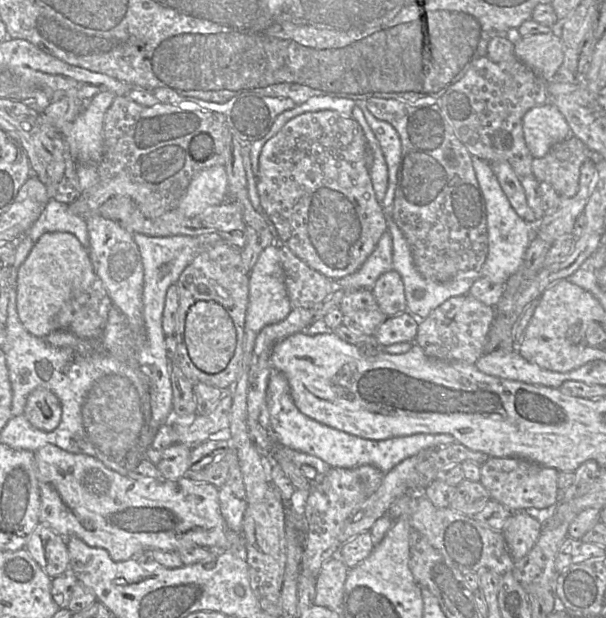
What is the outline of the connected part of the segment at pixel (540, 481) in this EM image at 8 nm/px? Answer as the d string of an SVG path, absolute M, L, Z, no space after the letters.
M489 457L480 465L479 482L495 500L512 513L528 508L546 509L555 507L559 501L560 489L557 484L558 471L517 457Z

